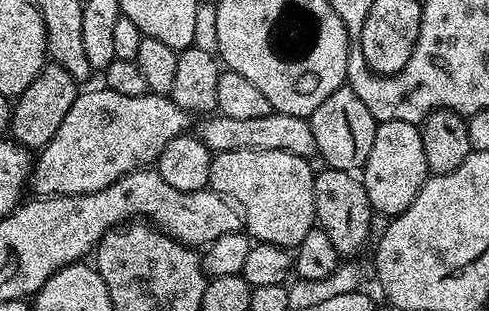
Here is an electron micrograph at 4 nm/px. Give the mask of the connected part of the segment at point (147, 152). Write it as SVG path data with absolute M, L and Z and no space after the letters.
M81 90L74 105L70 105L70 113L66 113L62 125L58 125L58 133L50 137L46 146L39 148L30 176L31 190L36 190L33 192L37 196L85 195L96 193L98 189L106 189L106 185L114 185L118 177L155 164L162 149L166 149L166 145L170 145L174 137L185 134L193 126L193 116L183 111L169 96L149 93L142 97L125 97L122 93L99 90Z

